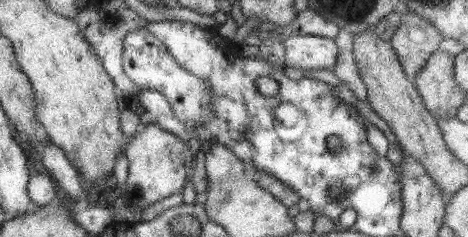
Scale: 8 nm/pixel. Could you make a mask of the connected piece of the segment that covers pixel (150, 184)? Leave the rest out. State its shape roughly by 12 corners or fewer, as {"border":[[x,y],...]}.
{"border":[[140,124],[123,150],[125,207],[181,192],[187,143]]}

